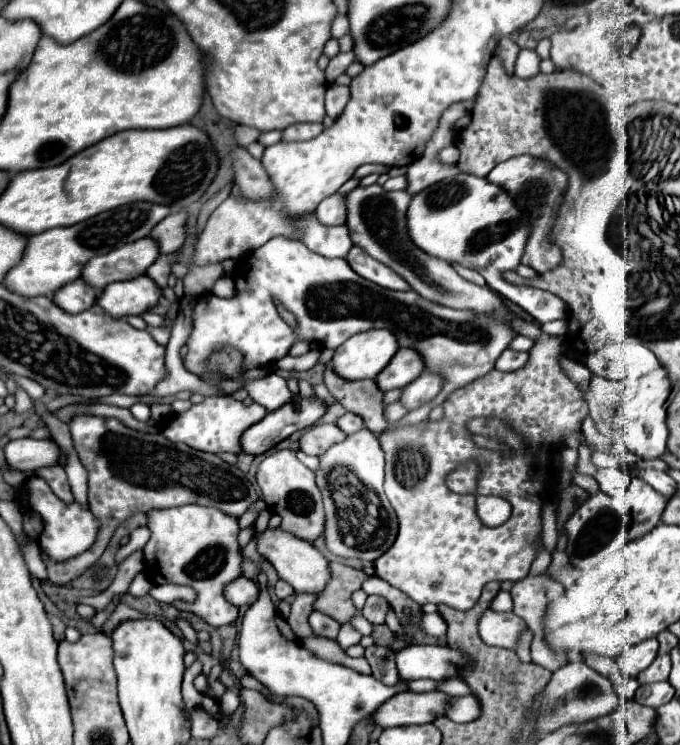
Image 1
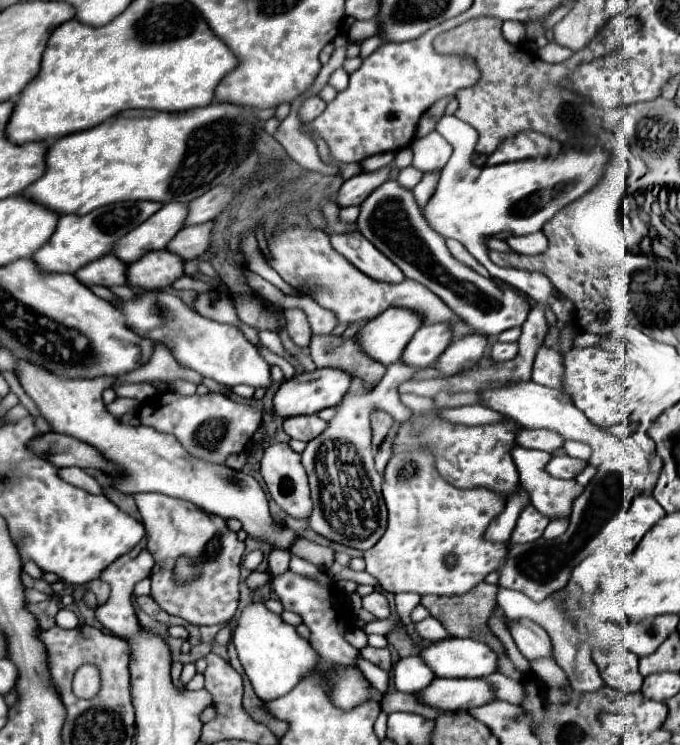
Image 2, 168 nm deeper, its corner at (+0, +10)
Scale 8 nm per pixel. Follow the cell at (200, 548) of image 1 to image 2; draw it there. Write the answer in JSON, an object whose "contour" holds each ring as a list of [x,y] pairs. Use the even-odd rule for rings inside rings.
{"contour":[[[134,494],[142,524],[148,526],[148,550],[156,564],[152,568],[152,598],[168,614],[180,616],[192,624],[224,624],[238,608],[238,582],[240,582],[240,560],[244,554],[244,542],[228,528],[226,520],[196,508],[184,500],[166,494]],[[178,558],[190,558],[198,568],[200,576],[188,582],[178,582],[174,576],[174,564]]]}

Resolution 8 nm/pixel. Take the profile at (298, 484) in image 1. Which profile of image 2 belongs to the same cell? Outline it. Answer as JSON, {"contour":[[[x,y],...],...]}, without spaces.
{"contour":[[[270,444],[264,450],[262,462],[260,462],[260,474],[266,482],[266,488],[272,496],[272,500],[292,518],[310,518],[312,512],[312,498],[310,498],[310,486],[308,486],[308,476],[302,466],[300,454],[296,454],[288,444]]]}

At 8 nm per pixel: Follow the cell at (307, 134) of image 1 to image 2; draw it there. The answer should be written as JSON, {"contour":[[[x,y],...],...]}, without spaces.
{"contour":[[[310,96],[310,98],[306,98],[306,100],[300,104],[300,108],[298,108],[298,118],[300,118],[302,124],[306,124],[306,122],[310,122],[310,120],[316,120],[316,116],[320,116],[320,114],[324,112],[324,108],[326,108],[326,102],[324,102],[324,100],[320,100],[318,96]]]}

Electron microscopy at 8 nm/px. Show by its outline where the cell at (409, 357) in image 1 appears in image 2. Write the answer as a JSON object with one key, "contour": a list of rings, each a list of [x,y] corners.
{"contour":[[[432,324],[430,328],[420,328],[412,340],[406,344],[400,360],[408,366],[426,368],[436,362],[436,358],[450,344],[450,328],[446,324]]]}

